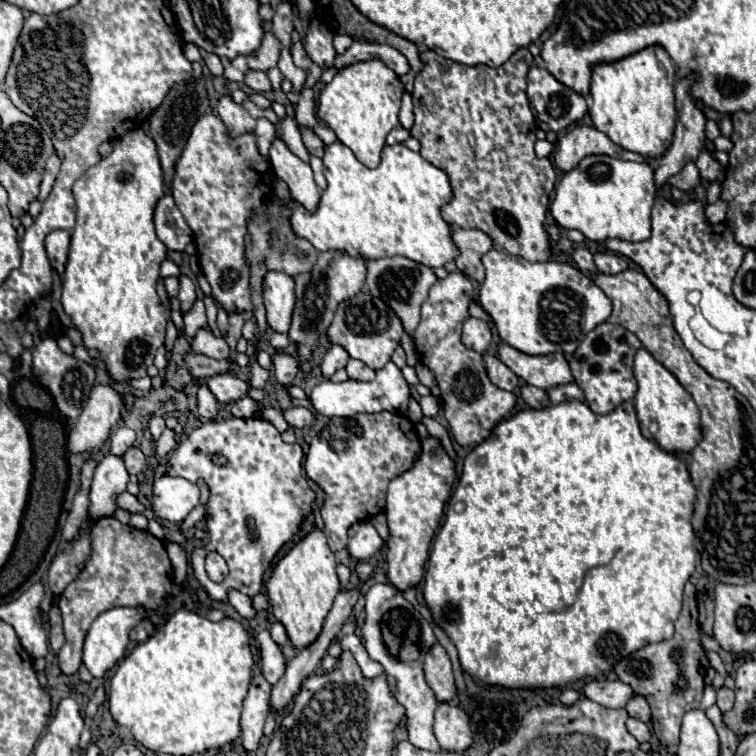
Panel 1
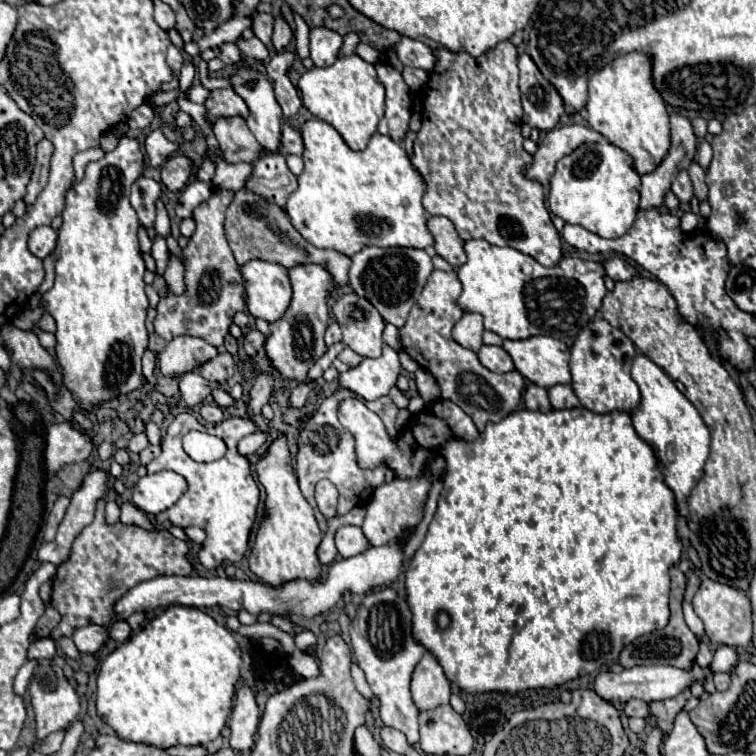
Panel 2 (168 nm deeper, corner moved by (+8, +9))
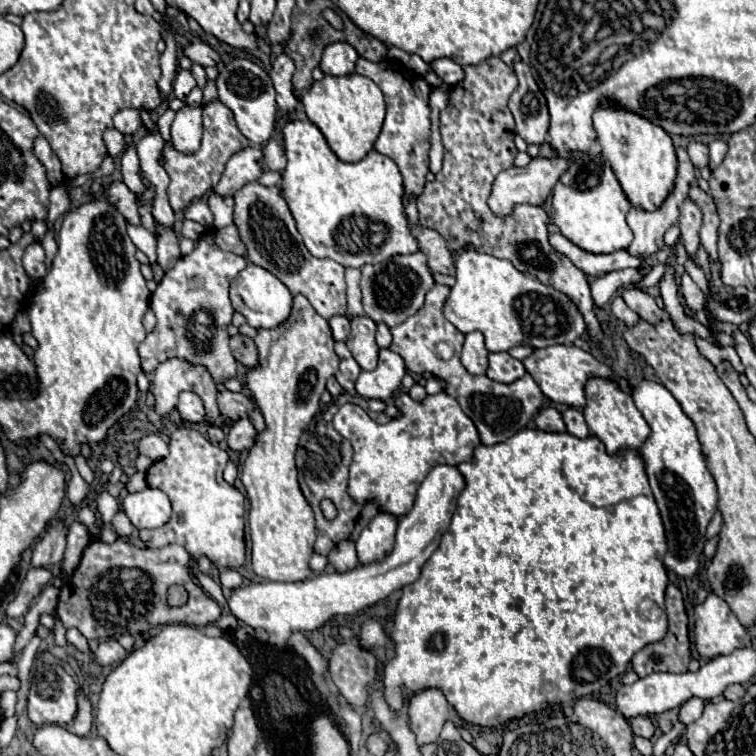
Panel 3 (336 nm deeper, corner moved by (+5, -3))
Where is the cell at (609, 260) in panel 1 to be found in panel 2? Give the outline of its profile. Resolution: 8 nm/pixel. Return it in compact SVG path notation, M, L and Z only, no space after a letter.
M612 258L606 264L606 274L614 280L614 282L624 282L624 280L632 280L632 276L638 276L636 268L632 268L626 260L620 258Z

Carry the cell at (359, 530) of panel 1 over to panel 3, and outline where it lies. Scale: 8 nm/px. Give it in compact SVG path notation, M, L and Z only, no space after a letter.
M341 540L331 554L327 556L329 564L333 564L337 568L337 572L347 572L355 566L359 566L359 558L357 558L357 550L355 550L355 542L353 540Z

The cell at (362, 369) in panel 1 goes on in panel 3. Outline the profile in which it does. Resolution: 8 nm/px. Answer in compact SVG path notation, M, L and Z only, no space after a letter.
M349 358L349 360L341 360L339 372L335 374L335 378L337 378L337 382L341 384L343 390L355 394L355 388L353 388L353 386L355 386L355 380L357 380L359 372L361 372L359 364L357 364L353 358Z

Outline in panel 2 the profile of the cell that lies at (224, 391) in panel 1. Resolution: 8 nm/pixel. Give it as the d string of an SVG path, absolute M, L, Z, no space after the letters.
M188 372L180 378L180 396L192 408L200 406L210 396L212 388L216 388L216 384L210 384L198 372Z

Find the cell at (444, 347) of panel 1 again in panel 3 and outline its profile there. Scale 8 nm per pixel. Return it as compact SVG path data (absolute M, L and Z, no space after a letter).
M435 284L427 292L423 308L415 316L407 318L407 322L391 328L391 334L393 334L391 350L405 360L409 372L415 372L415 374L431 372L433 376L445 382L445 392L453 396L459 402L461 410L473 420L483 444L503 442L507 440L507 436L513 436L515 432L519 432L519 428L527 426L527 422L543 406L545 396L529 374L525 374L523 378L511 384L501 384L487 376L475 376L465 370L465 366L459 360L463 334L443 314L443 306L449 298L449 292L451 292L449 286Z

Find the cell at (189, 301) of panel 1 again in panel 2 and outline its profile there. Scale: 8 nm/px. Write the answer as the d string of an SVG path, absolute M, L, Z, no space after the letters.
M156 234L152 238L152 252L150 254L156 260L156 272L164 274L166 262L168 262L168 246L166 246L166 240L160 234Z

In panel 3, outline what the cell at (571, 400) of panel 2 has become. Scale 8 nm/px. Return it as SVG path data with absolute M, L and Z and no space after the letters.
M567 408L561 416L563 416L563 422L567 426L567 432L575 432L575 436L589 436L589 428L585 424L585 418L583 418L581 410Z

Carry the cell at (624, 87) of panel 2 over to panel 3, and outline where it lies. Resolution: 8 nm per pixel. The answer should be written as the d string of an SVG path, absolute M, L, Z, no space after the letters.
M601 98L595 108L593 126L597 142L601 144L603 156L609 160L629 202L643 210L655 210L667 198L667 192L671 192L677 174L677 156L671 136L659 124L617 106L621 104L613 98Z

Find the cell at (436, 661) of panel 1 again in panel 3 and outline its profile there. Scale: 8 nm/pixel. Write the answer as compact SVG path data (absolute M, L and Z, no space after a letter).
M425 688L411 696L409 718L419 744L429 744L439 738L439 732L449 716L449 702L439 688Z

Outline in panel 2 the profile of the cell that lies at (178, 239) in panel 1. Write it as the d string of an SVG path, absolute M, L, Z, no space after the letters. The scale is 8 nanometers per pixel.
M140 176L132 184L132 194L130 194L130 204L136 210L140 222L150 228L156 218L156 200L160 198L160 184L156 180L150 180L146 176Z

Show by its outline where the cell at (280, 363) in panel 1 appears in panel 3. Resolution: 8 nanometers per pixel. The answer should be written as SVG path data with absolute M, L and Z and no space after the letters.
M239 418L231 426L227 440L229 440L229 448L243 452L243 450L249 450L255 444L257 430L255 430L255 426L253 426L253 422L249 418Z

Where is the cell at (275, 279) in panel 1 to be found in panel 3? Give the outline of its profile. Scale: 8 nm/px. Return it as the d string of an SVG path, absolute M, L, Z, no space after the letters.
M247 264L247 268L241 270L231 280L231 302L233 302L233 308L247 318L249 326L271 330L271 328L281 326L289 318L291 306L293 306L293 296L287 290L287 286L279 278L275 278L271 272L267 272L261 266Z

